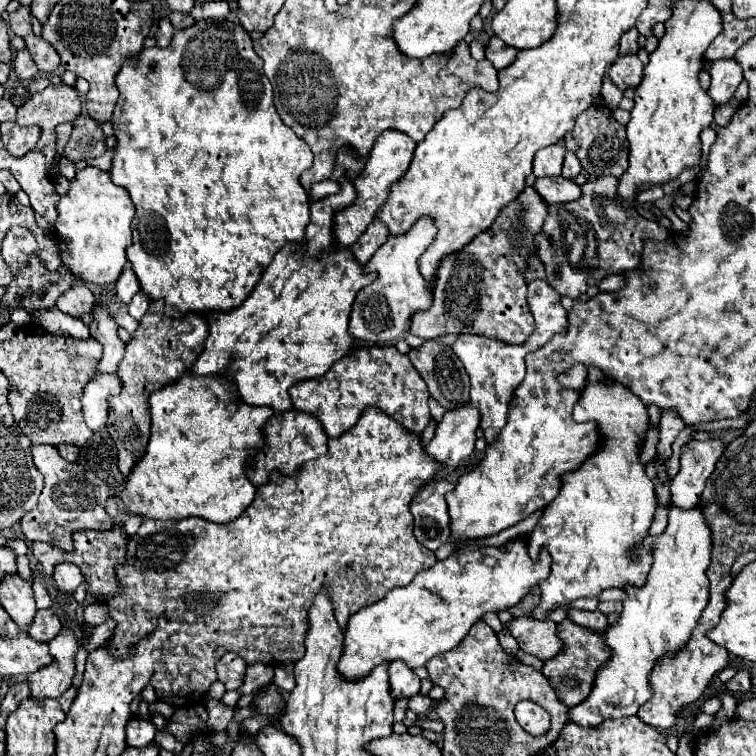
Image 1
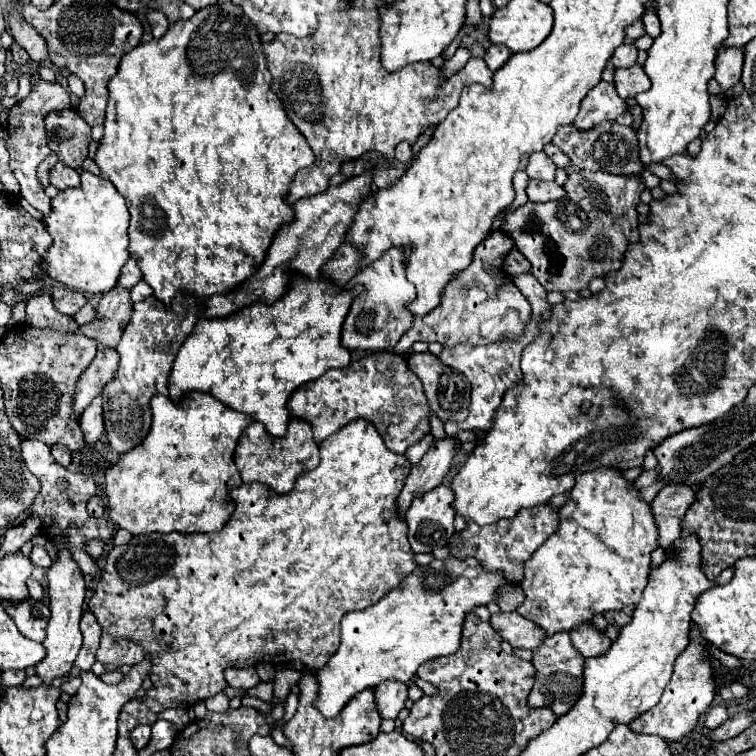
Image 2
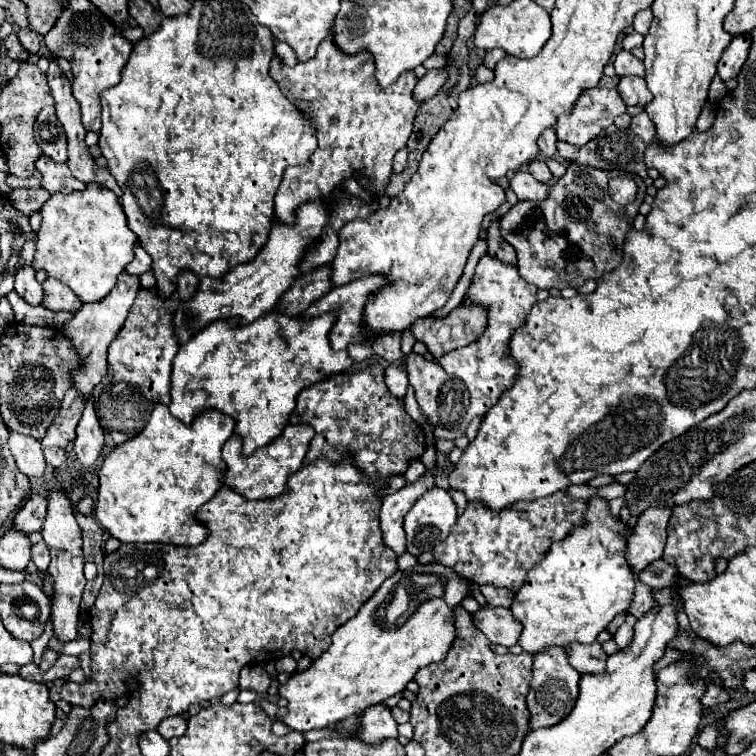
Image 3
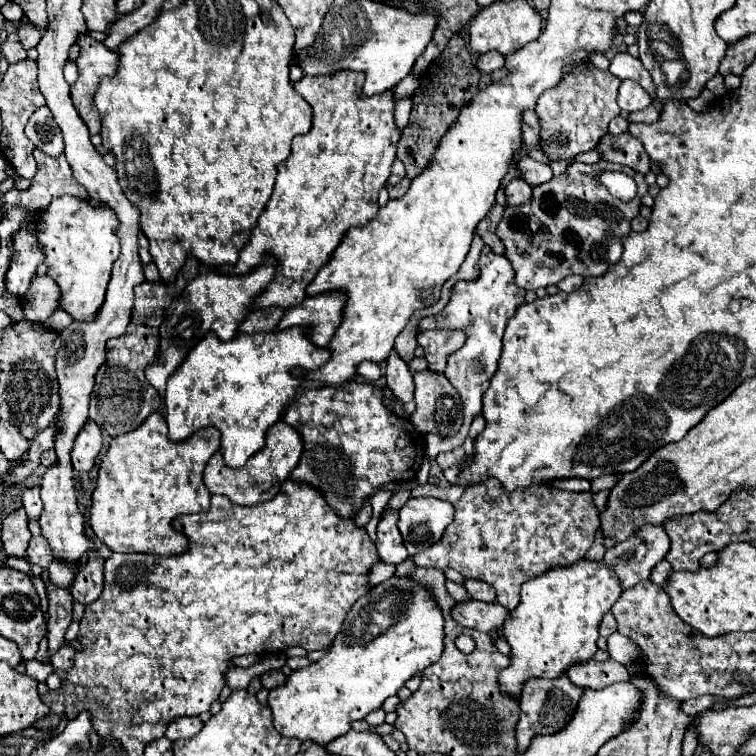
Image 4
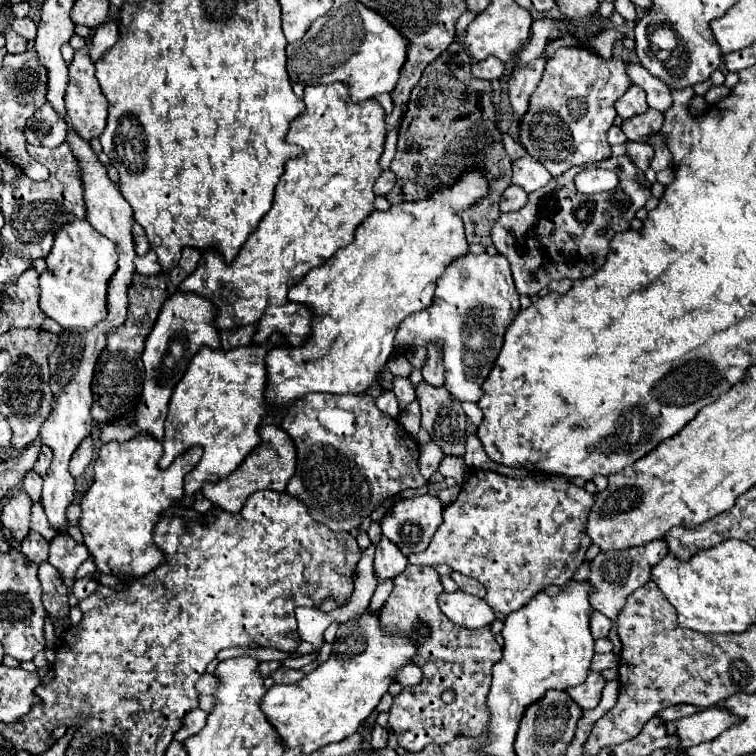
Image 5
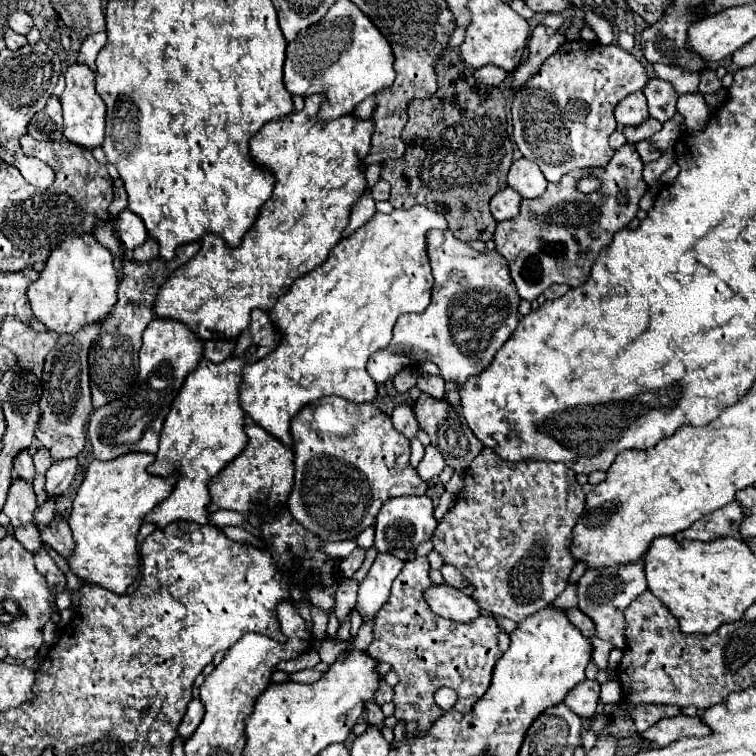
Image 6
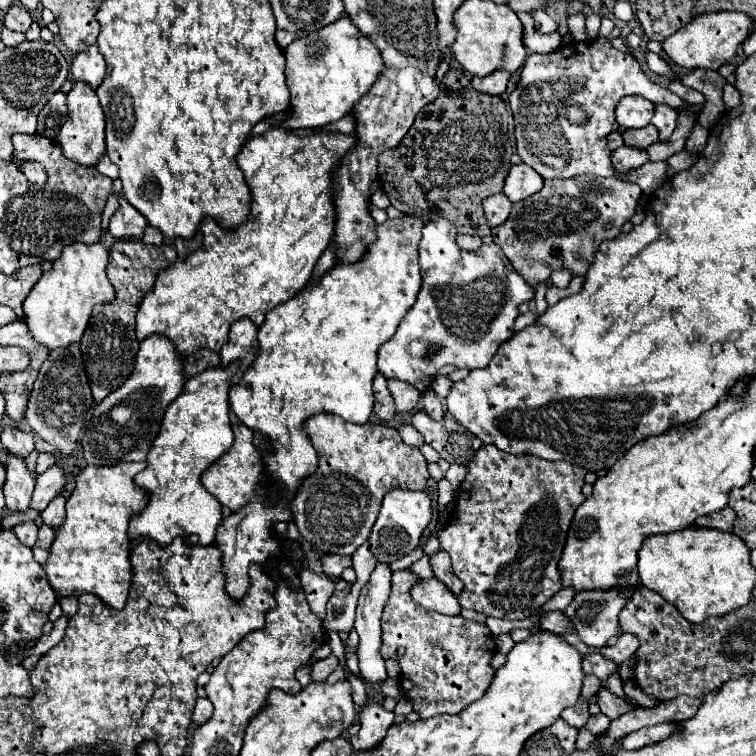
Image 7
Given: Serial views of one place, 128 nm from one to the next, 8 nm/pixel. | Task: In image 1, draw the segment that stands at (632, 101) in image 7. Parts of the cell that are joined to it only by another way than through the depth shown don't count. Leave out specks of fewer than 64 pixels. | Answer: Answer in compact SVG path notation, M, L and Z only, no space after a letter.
M618 56L618 60L610 66L612 82L624 92L626 88L636 88L644 78L644 64L638 56Z

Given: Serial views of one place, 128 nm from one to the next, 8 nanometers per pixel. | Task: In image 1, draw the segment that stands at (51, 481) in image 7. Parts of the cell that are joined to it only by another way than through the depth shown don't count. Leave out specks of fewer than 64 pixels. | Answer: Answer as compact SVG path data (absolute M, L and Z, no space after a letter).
M116 374L94 376L86 384L84 396L82 396L82 412L84 412L84 420L86 420L88 428L92 428L96 432L98 428L102 428L106 424L108 396L118 394L120 388L122 388L122 382L118 380Z

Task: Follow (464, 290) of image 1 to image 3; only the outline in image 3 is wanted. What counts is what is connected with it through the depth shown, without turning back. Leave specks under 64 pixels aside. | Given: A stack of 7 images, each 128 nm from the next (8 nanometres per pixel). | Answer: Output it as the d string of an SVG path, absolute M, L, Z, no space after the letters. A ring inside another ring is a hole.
M462 304L446 318L424 318L410 326L414 338L424 342L436 360L450 350L472 344L484 328L486 310L478 304ZM396 364L388 366L384 370L384 382L388 384L388 390L392 392L392 396L402 398L402 382L404 382L404 370L400 370Z

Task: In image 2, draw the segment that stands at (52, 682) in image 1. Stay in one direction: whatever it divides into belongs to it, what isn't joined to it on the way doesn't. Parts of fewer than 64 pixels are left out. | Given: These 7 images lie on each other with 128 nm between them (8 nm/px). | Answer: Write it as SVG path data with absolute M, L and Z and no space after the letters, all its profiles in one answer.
M52 540L56 552L58 552L58 560L48 568L48 598L50 598L50 620L48 620L48 628L46 628L46 640L44 640L44 648L46 648L46 658L36 664L36 674L44 680L44 684L52 684L54 678L62 678L70 672L70 668L74 666L76 654L82 646L82 634L80 634L80 618L82 618L82 604L84 604L84 596L86 596L86 584L84 584L84 574L80 572L76 560L72 560L72 552L68 552L68 548L64 548L66 540Z

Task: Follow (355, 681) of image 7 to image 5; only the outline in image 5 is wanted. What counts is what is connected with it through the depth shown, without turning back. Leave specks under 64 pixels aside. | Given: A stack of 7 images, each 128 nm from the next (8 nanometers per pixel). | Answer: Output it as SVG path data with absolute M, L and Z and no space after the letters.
M374 724L372 726L372 746L374 748L384 748L386 746L386 738L388 738L388 730L386 728L382 728L382 726L378 726L378 724Z

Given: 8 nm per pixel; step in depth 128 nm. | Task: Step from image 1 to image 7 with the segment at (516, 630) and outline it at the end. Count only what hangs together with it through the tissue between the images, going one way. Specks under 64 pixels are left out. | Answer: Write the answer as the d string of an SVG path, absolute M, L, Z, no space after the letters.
M432 578L432 580L418 580L412 586L412 600L420 606L424 606L426 610L434 610L446 616L458 616L460 612L460 604L458 598L448 592L446 584L442 584L440 580Z

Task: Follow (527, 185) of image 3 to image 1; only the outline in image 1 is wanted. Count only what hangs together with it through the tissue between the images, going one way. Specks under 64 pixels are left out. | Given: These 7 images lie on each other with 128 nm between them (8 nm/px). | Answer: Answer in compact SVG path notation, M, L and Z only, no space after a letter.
M550 176L550 178L538 178L534 182L536 192L546 204L556 204L556 202L570 202L580 198L580 186L576 186L572 180L562 178L562 176Z

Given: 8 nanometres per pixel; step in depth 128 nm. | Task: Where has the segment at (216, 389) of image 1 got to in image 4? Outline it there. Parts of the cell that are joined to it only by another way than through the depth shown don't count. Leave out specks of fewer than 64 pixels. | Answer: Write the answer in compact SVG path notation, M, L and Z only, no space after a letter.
M154 412L140 428L112 438L106 454L100 458L88 524L112 552L176 556L188 548L188 540L174 532L170 522L180 514L210 508L210 492L204 488L202 472L220 446L220 432L204 428L180 444L170 442L166 432L166 420Z

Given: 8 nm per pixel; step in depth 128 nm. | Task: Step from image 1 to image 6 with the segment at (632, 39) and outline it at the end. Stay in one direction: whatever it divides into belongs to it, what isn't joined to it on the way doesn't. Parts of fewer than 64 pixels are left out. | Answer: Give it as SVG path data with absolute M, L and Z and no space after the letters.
M652 78L644 88L644 96L648 98L650 116L656 118L658 122L664 124L666 120L670 120L676 114L678 94L672 88L672 84L668 84L666 80Z

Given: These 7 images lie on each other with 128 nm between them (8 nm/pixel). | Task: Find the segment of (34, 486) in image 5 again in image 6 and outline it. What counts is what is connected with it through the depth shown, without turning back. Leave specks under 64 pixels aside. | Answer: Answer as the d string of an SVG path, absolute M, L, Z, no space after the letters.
M28 450L20 452L20 456L16 456L14 460L14 470L20 478L24 480L34 480L34 464L32 464L32 456Z

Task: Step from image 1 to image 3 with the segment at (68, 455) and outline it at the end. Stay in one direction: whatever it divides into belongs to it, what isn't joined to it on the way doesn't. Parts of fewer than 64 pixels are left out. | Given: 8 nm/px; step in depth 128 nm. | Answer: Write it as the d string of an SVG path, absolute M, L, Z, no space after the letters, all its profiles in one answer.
M46 448L46 450L44 450L44 458L46 458L46 462L48 462L50 466L58 468L58 466L62 466L62 464L66 462L66 452L60 450L60 448Z

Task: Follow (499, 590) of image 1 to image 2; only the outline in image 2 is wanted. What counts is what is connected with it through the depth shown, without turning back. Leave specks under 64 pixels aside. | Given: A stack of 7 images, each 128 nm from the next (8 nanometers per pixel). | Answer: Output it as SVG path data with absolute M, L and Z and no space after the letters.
M446 558L446 560L432 560L428 566L418 566L416 572L408 574L400 588L394 588L384 598L380 598L374 606L368 606L358 612L348 612L340 624L340 646L330 656L328 664L324 668L316 670L316 682L318 682L318 696L314 700L314 706L322 712L324 718L334 718L340 714L340 710L348 704L352 696L366 688L376 688L384 680L400 680L408 682L414 678L420 664L450 656L458 650L460 638L462 638L462 622L466 612L472 612L476 606L484 606L488 602L496 602L496 588L506 584L504 576L500 572L486 572L482 570L480 562L474 558Z

